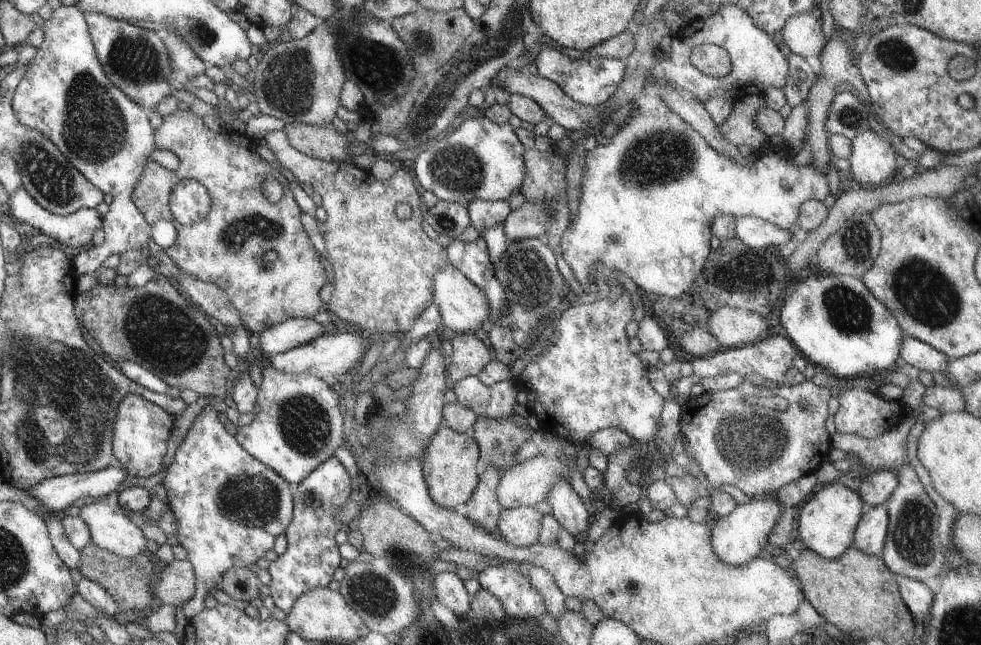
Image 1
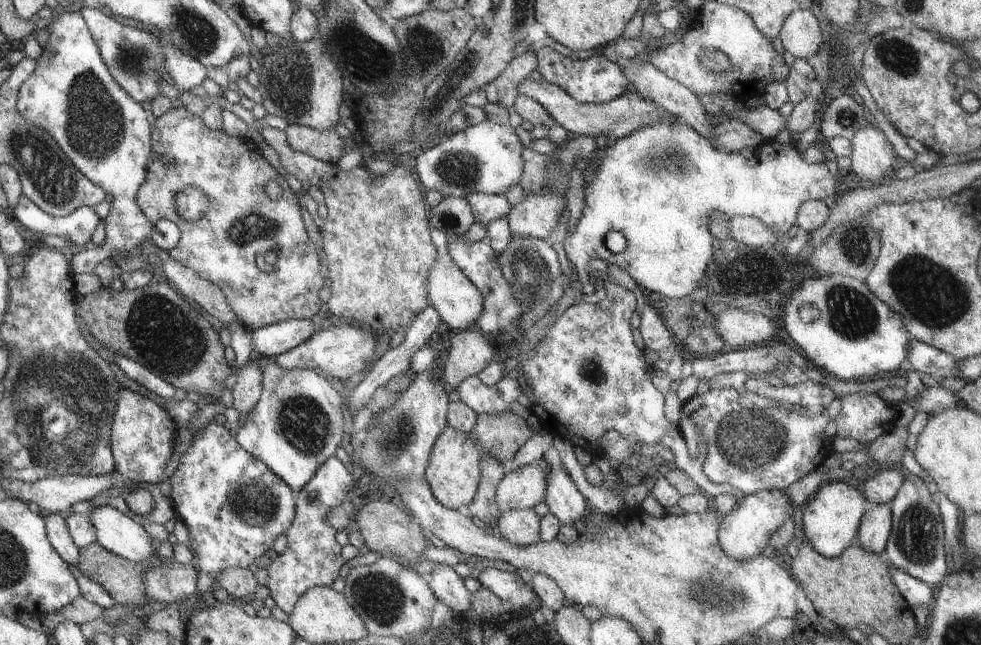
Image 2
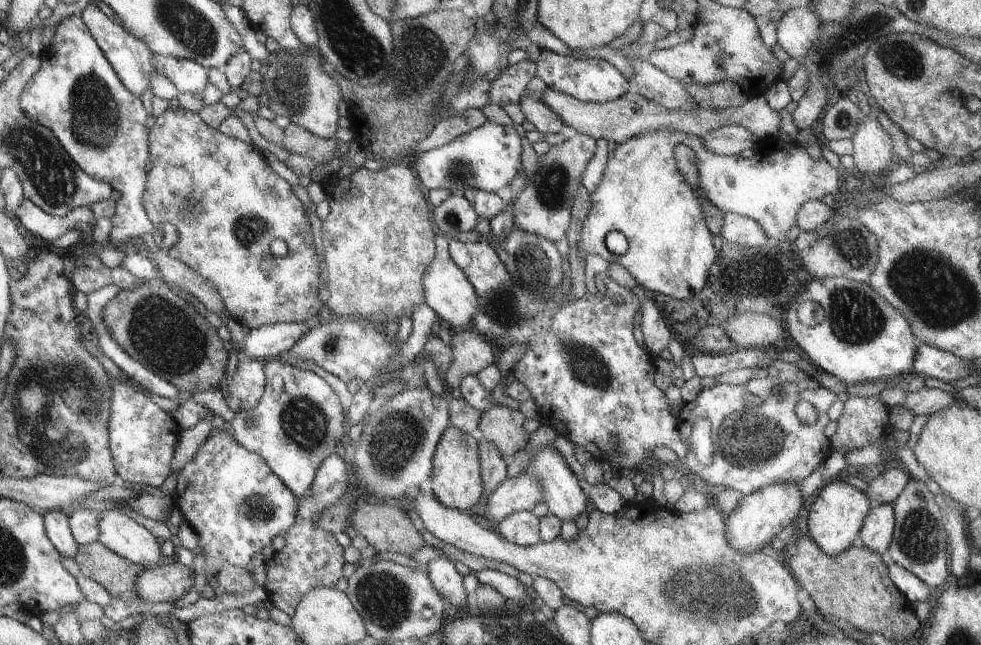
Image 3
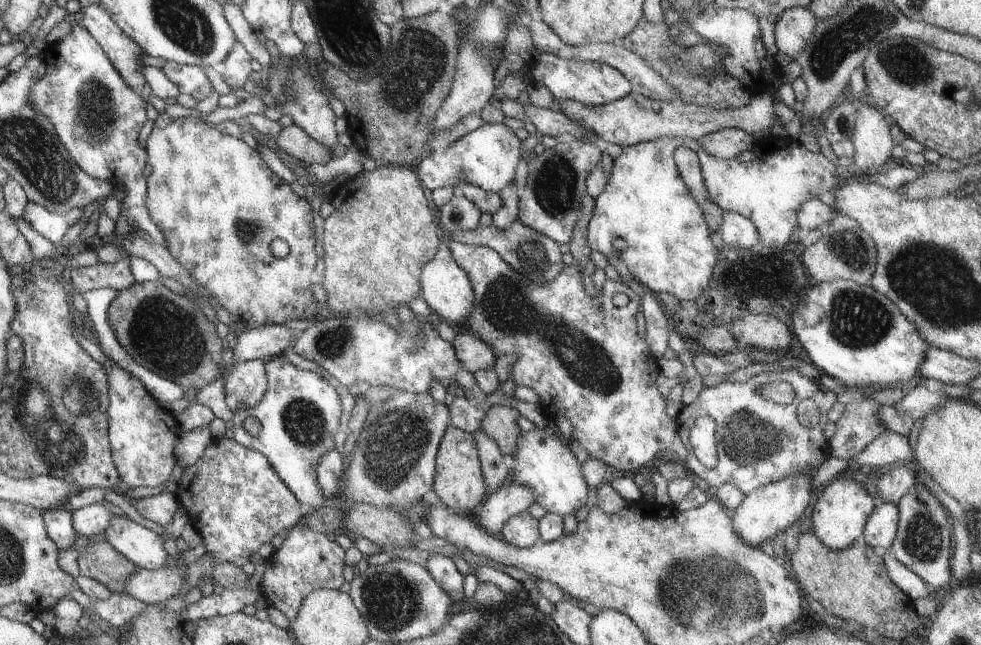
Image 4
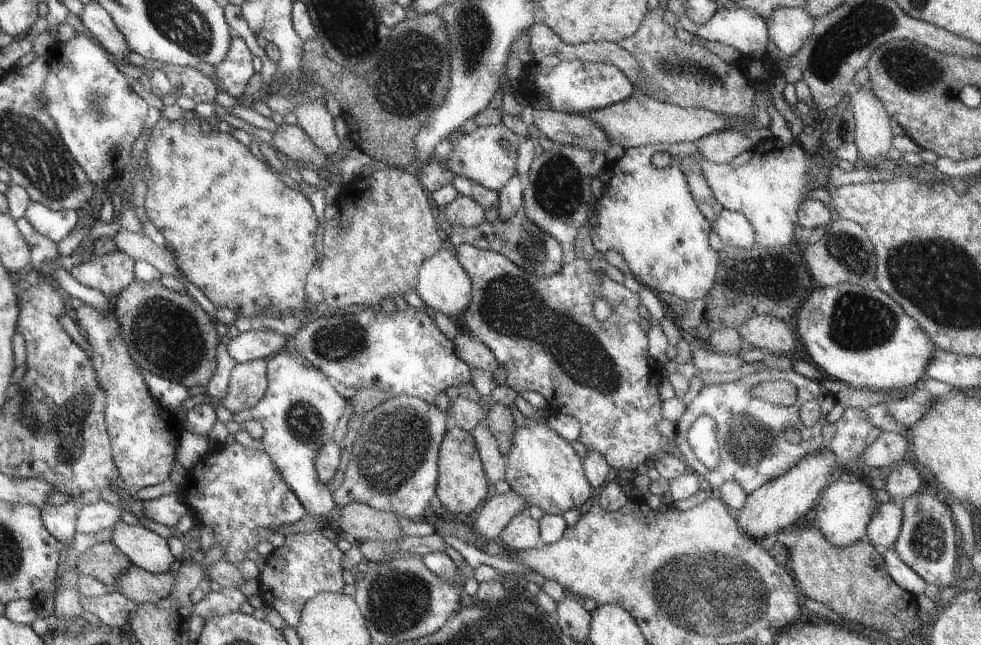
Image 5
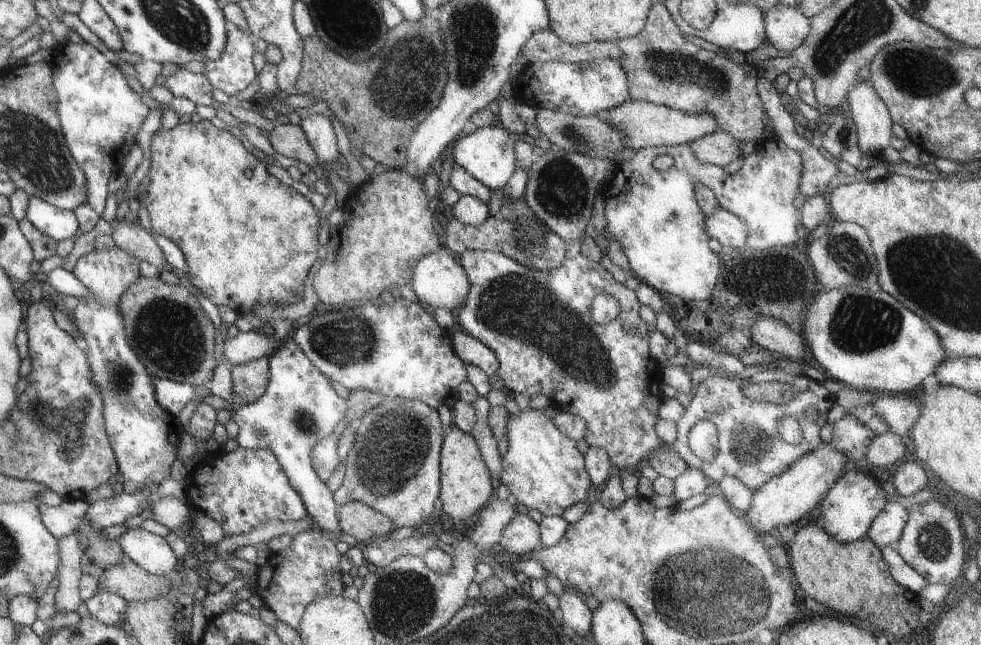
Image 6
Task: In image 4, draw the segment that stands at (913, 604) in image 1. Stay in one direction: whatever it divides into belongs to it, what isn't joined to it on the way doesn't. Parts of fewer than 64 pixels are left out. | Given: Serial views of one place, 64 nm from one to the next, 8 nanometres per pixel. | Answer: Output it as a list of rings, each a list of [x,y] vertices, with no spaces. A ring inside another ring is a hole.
[[[887,550],[887,552],[881,552],[881,558],[883,558],[883,564],[885,564],[885,570],[887,570],[887,578],[899,588],[903,590],[911,600],[915,598],[925,598],[931,594],[931,588],[919,578],[915,576],[907,566],[903,566],[901,562],[895,560],[895,556]]]

